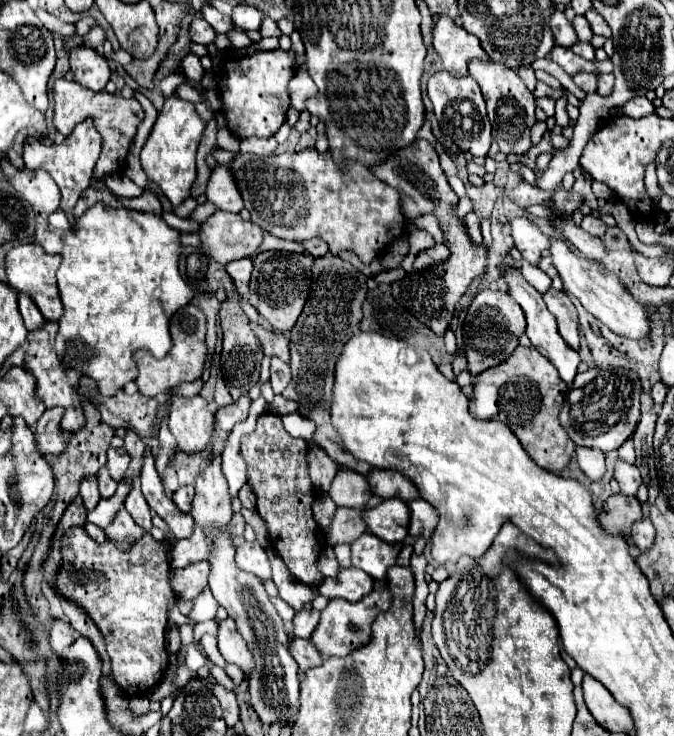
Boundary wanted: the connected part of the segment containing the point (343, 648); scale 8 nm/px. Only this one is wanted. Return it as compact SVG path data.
M382 585L378 589L374 589L370 595L362 597L358 603L350 603L346 599L332 599L328 603L328 607L322 611L322 619L320 625L316 627L314 635L312 635L312 643L316 645L316 649L324 655L324 657L346 657L350 651L356 651L360 647L364 647L370 639L372 639L372 621L376 619L376 615L382 611L382 601L386 603L388 599L382 597L390 597L388 595L388 585Z

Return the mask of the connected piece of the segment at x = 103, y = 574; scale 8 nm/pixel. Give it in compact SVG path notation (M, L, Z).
M72 527L64 535L62 557L64 567L58 575L58 589L80 605L104 633L112 659L110 679L130 697L148 693L162 681L164 669L170 665L164 633L168 607L174 605L176 595L170 587L168 543L144 533L130 553L122 553L112 541L100 545L82 527Z

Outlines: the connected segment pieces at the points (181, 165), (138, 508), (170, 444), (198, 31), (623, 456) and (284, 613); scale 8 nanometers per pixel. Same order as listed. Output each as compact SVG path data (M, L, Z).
M172 95L166 99L164 109L160 111L152 133L140 153L140 161L148 179L164 191L174 207L190 197L190 187L196 179L196 149L204 129L206 121L202 121L202 117L198 115L196 105L190 101L182 101L178 95Z
M136 483L134 489L128 493L124 507L128 509L128 513L132 515L132 519L134 519L134 521L144 529L144 531L150 531L150 529L152 529L150 507L148 507L146 499L142 497L142 493L140 493L140 489L138 489L138 483Z
M169 413L162 419L158 434L158 439L161 446L155 458L155 466L160 477L163 476L163 472L171 457L180 451L175 438L168 429L168 415Z
M194 17L192 25L190 25L190 37L194 43L202 43L202 45L212 45L216 31L202 19L202 17Z
M628 439L620 449L618 449L618 459L624 461L624 463L634 463L634 443L632 439Z
M274 597L274 599L272 599L272 603L274 603L276 611L280 613L280 617L284 619L284 623L286 623L286 625L290 625L290 623L292 623L292 619L294 619L294 611L292 611L292 609L290 609L290 607L280 599L280 597Z

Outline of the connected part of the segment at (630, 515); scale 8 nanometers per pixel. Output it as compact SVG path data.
M622 493L610 495L602 509L596 509L596 519L608 535L630 535L632 523L642 519L642 507L636 497L626 497Z

